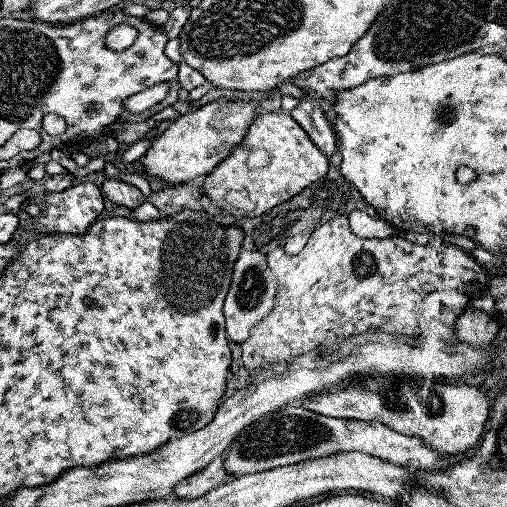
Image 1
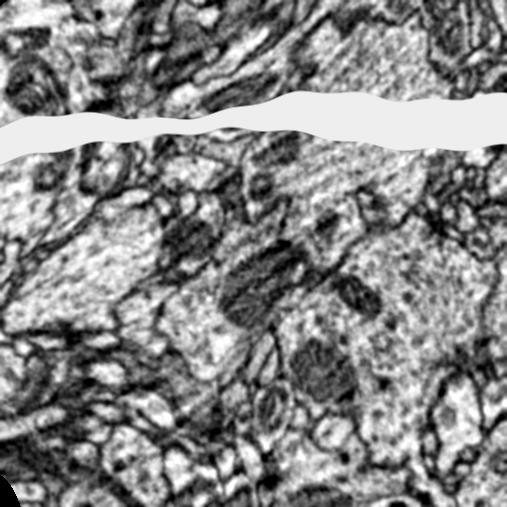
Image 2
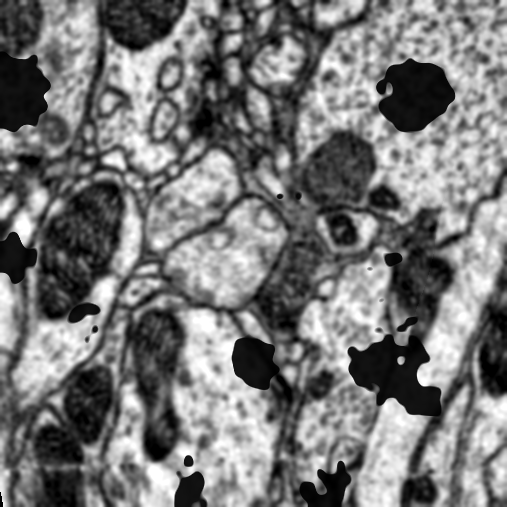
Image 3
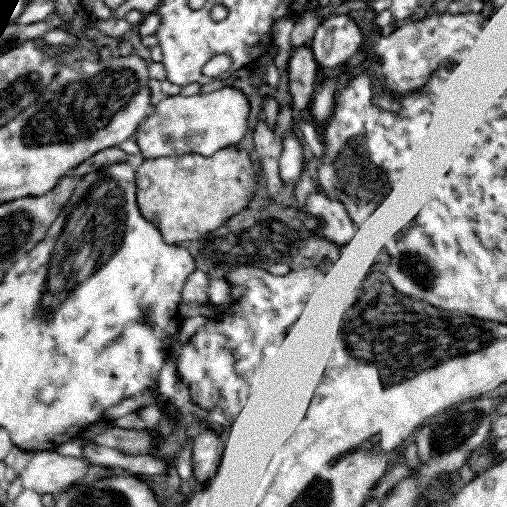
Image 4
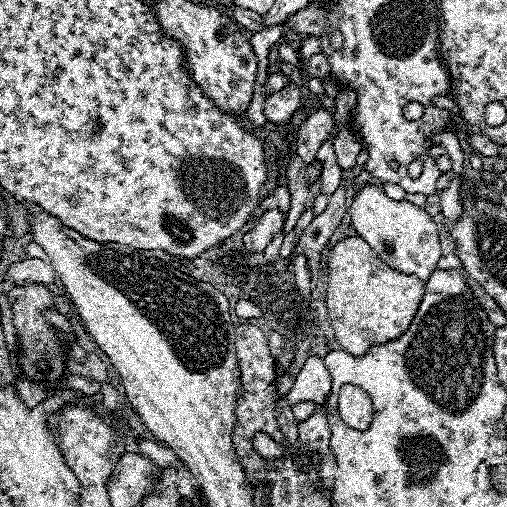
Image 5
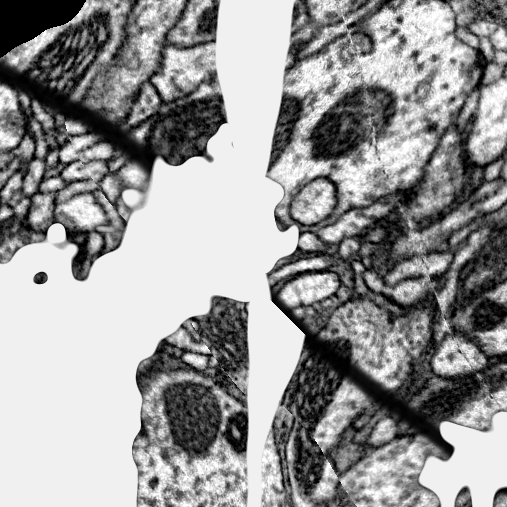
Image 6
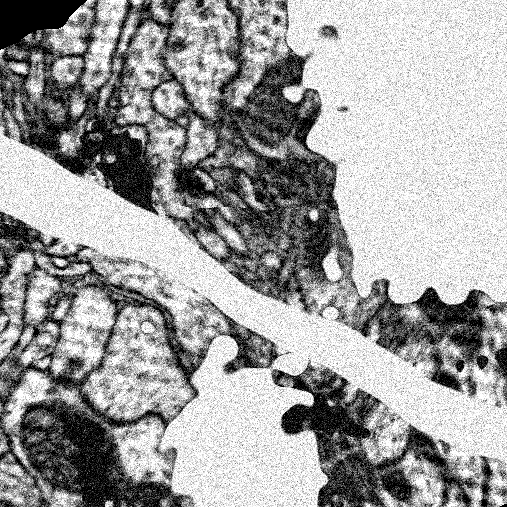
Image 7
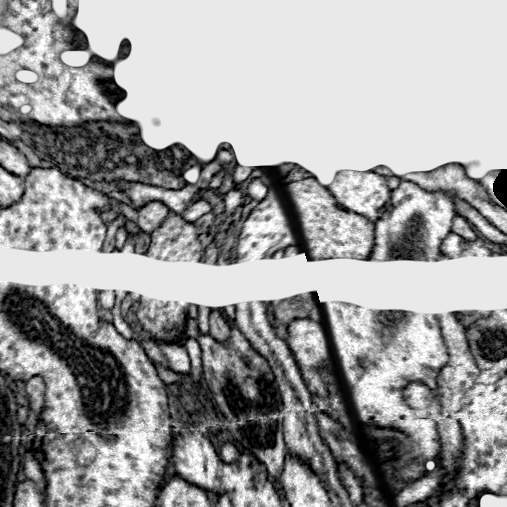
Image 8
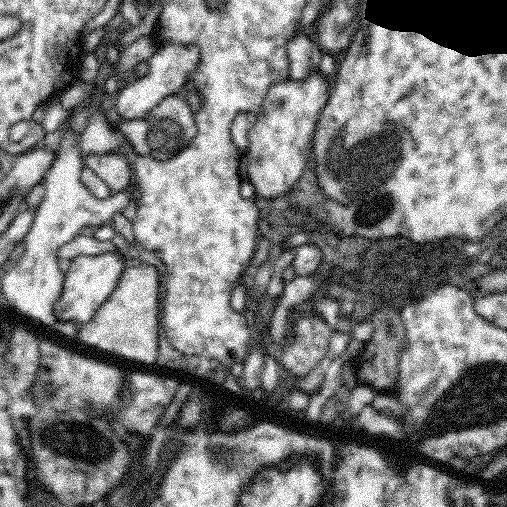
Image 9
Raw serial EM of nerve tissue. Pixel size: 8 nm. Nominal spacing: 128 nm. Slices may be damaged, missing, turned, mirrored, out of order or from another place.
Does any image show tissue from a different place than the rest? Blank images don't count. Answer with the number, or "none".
2

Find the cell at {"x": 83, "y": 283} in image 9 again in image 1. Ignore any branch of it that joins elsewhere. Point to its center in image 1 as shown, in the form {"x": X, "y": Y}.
{"x": 193, "y": 144}

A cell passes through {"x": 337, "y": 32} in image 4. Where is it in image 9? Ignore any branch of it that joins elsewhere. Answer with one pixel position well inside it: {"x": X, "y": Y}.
{"x": 238, "y": 129}

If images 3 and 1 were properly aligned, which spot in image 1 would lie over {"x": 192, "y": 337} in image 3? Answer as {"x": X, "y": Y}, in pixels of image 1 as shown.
{"x": 357, "y": 134}

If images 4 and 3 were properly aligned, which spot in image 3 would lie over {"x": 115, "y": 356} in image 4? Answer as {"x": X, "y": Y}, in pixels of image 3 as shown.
{"x": 239, "y": 443}

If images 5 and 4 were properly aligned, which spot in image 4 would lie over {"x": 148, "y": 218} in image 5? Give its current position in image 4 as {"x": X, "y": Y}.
{"x": 461, "y": 269}

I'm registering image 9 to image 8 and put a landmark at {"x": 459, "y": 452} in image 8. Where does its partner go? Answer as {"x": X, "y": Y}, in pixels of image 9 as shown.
{"x": 14, "y": 450}

